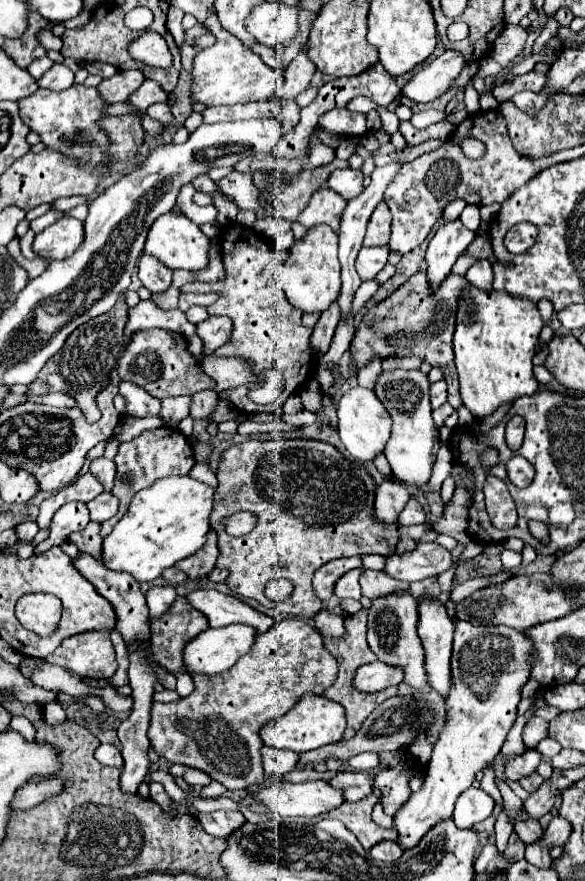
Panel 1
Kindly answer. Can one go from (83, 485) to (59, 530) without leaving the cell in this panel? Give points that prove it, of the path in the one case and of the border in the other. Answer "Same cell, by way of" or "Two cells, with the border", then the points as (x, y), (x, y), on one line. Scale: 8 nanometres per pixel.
Two cells, with the border (50, 529), (53, 515), (63, 505), (70, 502), (87, 504)

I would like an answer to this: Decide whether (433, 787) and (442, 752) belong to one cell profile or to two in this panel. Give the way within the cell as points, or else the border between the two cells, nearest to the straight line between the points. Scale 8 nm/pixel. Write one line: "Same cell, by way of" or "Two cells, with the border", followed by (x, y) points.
Same cell, by way of (436, 782)

